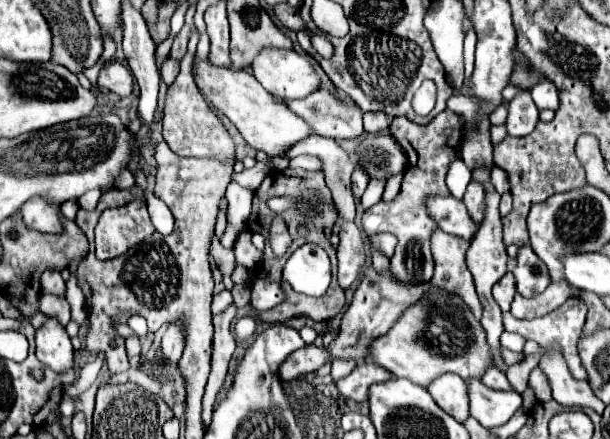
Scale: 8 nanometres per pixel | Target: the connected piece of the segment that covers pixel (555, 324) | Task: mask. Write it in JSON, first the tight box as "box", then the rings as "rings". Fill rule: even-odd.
{"box":[504,298,586,380],"rings":[[[568,298],[560,308],[556,308],[554,312],[546,314],[546,316],[540,316],[540,318],[532,318],[532,320],[518,320],[514,318],[510,312],[504,314],[504,328],[506,332],[516,332],[520,336],[524,336],[526,340],[534,340],[538,342],[542,348],[550,350],[554,346],[560,348],[566,364],[568,364],[568,370],[574,378],[580,378],[580,380],[586,380],[586,374],[584,374],[584,368],[580,364],[580,358],[578,358],[578,350],[576,350],[576,342],[580,338],[580,332],[582,332],[582,326],[584,326],[584,320],[586,320],[586,306],[580,298]]]}

